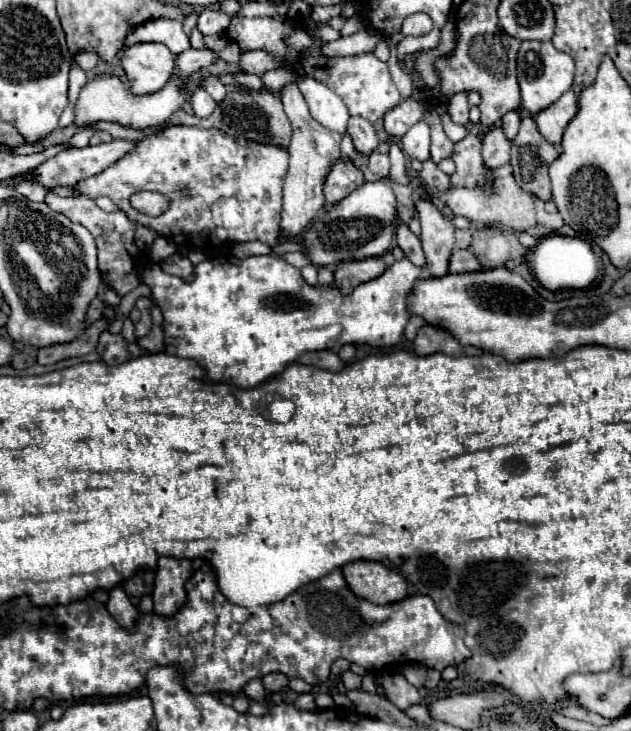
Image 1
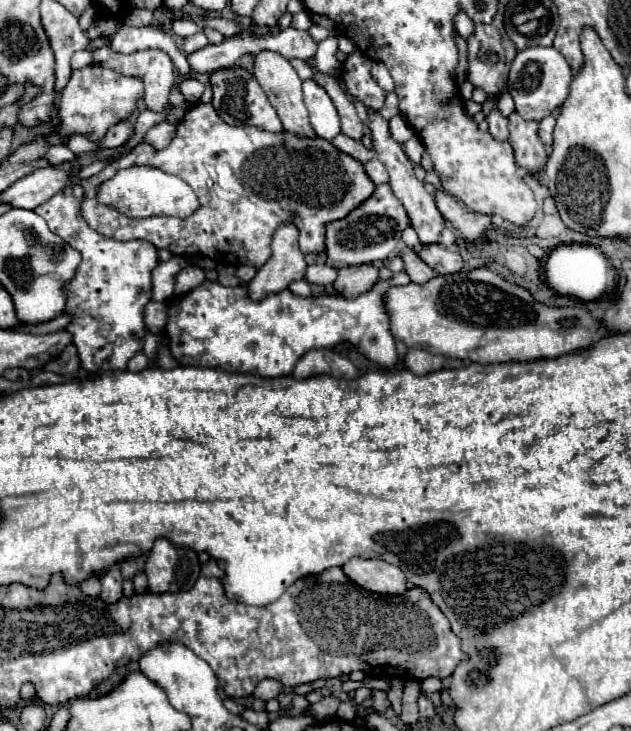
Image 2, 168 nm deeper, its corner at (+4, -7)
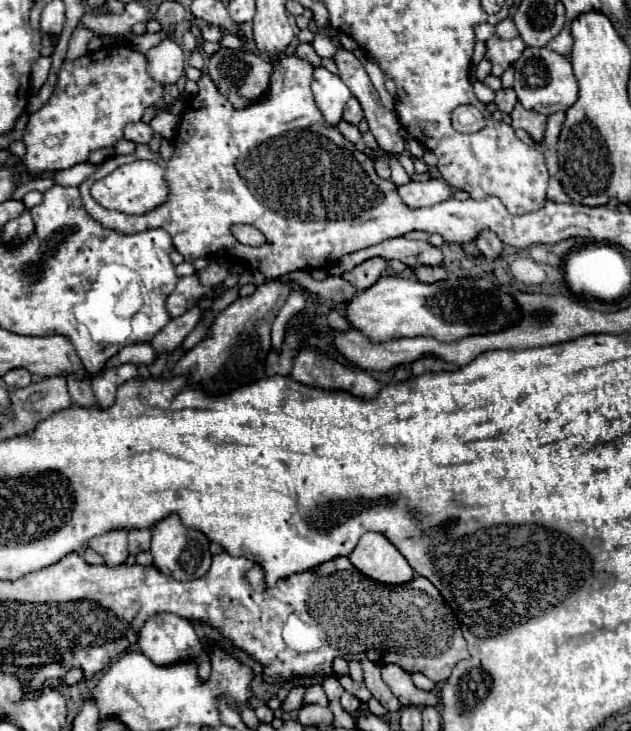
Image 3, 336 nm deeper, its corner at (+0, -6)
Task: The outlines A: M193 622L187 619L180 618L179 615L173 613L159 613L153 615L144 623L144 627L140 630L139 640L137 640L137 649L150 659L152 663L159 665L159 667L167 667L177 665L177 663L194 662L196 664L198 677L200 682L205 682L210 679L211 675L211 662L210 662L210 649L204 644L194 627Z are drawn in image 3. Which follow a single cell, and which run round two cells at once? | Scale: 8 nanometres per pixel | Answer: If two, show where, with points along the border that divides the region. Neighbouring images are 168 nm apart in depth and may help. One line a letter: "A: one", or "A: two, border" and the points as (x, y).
A: one

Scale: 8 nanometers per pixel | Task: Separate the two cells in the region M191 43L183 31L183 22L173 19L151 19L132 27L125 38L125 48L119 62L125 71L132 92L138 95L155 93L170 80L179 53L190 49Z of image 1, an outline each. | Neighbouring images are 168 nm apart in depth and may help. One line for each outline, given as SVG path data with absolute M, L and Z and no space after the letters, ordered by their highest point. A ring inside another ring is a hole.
M151 19L132 27L125 38L125 48L138 43L166 45L173 55L190 49L191 43L183 31L183 22L173 19Z
M138 43L124 48L119 62L132 92L145 95L155 93L166 85L173 75L175 59L166 45Z

